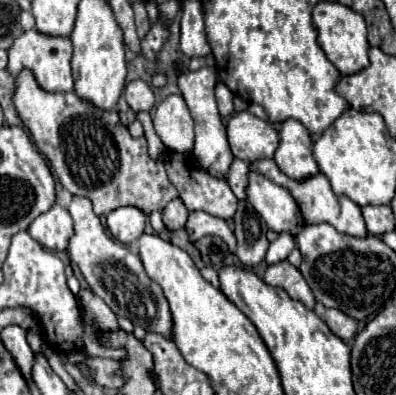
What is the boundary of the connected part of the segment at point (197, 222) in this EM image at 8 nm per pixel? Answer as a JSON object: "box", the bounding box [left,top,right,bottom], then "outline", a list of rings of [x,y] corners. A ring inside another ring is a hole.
{"box":[186,211,236,253],"outline":[[[192,211],[188,215],[188,223],[186,223],[186,233],[188,233],[188,241],[194,245],[198,239],[206,237],[206,235],[218,235],[218,237],[226,237],[228,249],[231,253],[236,252],[236,237],[230,229],[230,225],[226,221],[220,221],[218,217],[212,217],[208,213],[196,213]]]}

